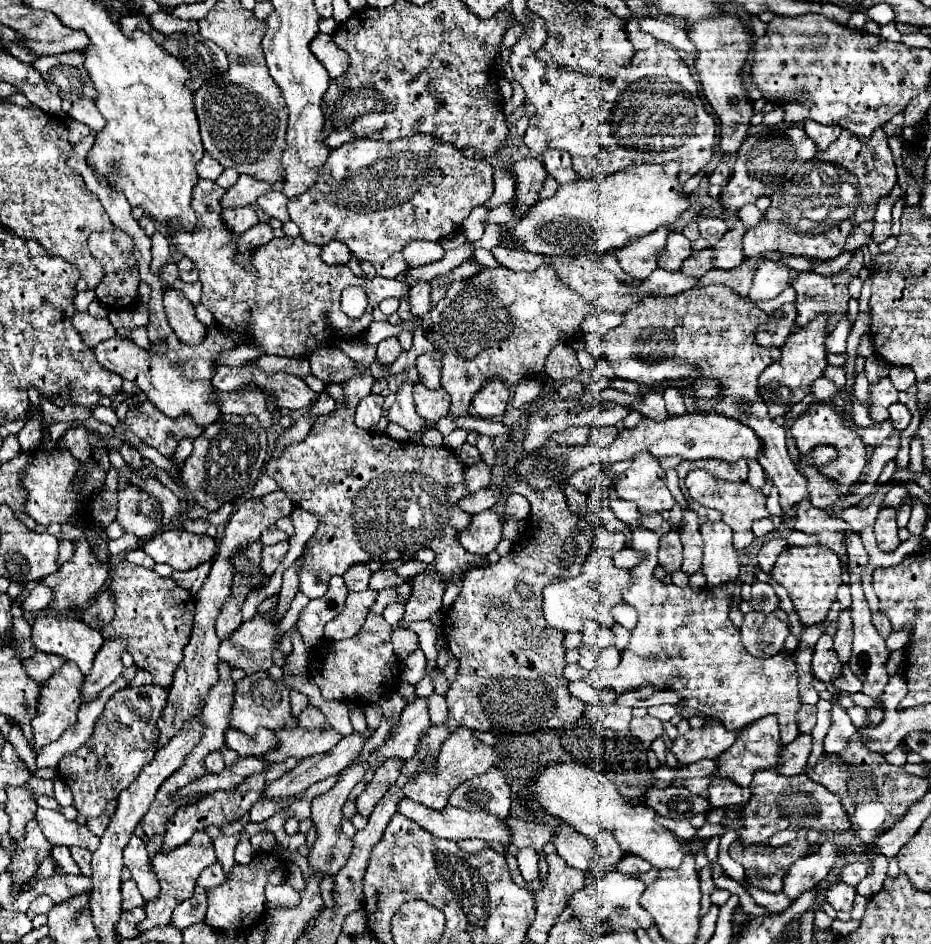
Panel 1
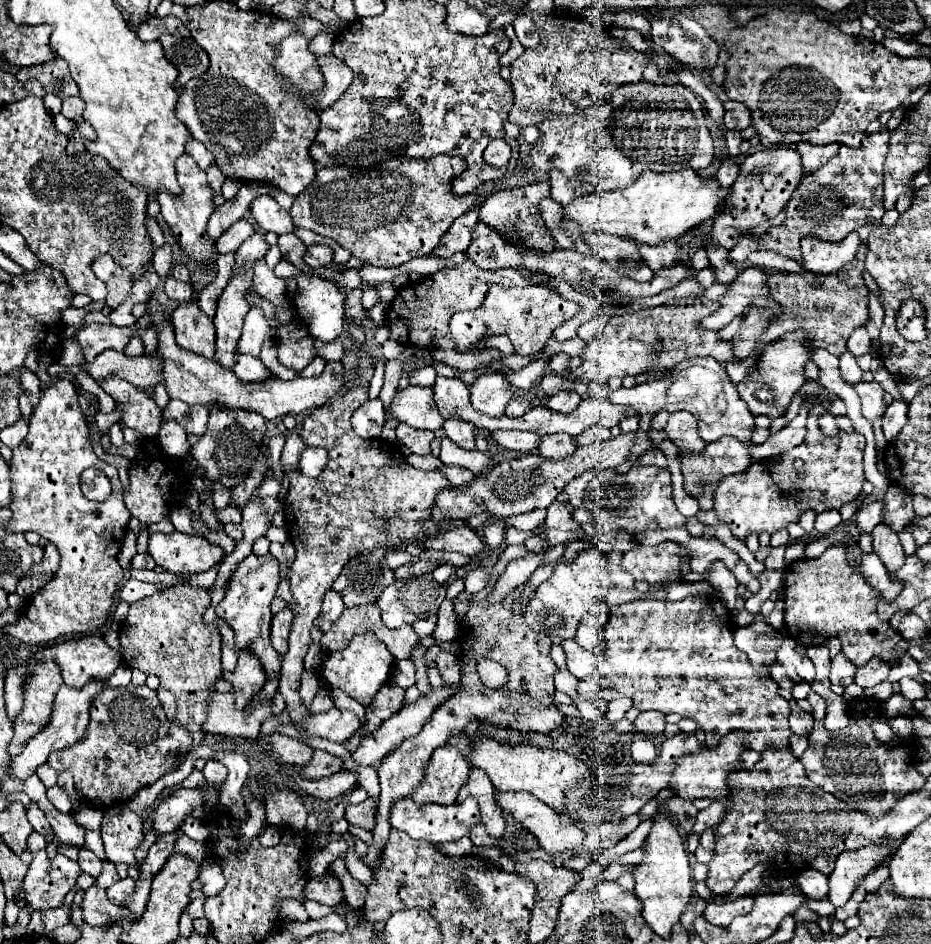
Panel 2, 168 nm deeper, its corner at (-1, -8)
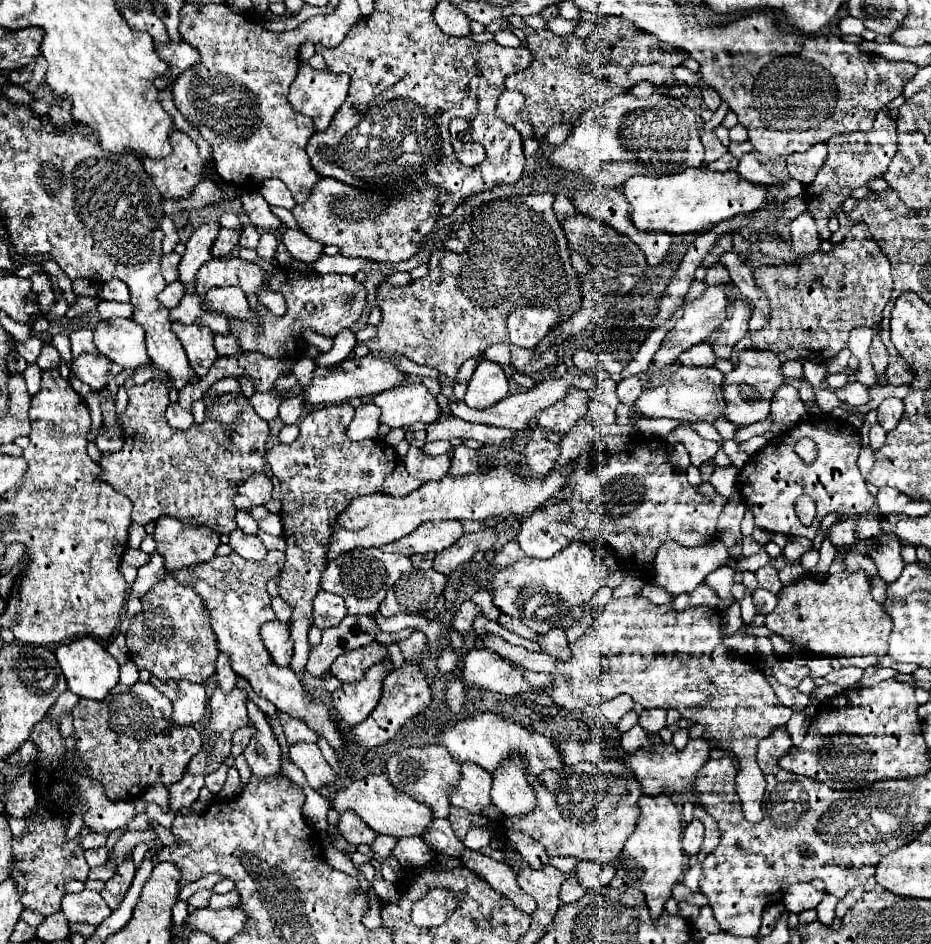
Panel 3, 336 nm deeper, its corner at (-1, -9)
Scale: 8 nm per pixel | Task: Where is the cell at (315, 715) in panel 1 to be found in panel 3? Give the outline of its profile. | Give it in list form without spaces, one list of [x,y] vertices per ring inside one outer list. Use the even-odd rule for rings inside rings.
[[[348,615],[340,625],[324,631],[322,643],[310,649],[306,669],[315,678],[320,678],[326,669],[330,669],[336,657],[340,657],[346,651],[370,645],[376,633],[378,625],[372,621],[372,617]]]

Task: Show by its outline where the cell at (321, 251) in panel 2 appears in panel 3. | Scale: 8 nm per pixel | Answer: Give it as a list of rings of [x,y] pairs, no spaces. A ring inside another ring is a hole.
[[[288,229],[284,235],[284,245],[292,253],[294,259],[310,265],[322,255],[322,245],[318,245],[314,239],[306,237],[300,229]]]

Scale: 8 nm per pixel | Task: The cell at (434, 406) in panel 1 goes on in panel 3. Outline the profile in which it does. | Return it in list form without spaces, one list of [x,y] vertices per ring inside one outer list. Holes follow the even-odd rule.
[[[402,383],[400,387],[374,395],[374,403],[382,409],[380,423],[388,427],[406,427],[414,423],[432,423],[440,409],[436,397],[422,383]]]

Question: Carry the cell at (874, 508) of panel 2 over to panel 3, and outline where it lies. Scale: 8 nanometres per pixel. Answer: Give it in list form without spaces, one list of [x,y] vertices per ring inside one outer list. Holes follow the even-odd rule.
[[[846,517],[826,529],[826,539],[832,541],[834,547],[850,547],[858,539],[854,539],[854,519]]]

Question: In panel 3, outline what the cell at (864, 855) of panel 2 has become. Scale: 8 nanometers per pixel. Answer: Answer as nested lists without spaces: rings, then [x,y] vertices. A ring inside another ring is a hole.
[[[798,883],[798,885],[790,885],[782,903],[788,913],[800,915],[802,911],[816,909],[816,905],[822,901],[822,897],[824,897],[824,893],[816,891],[810,883]]]

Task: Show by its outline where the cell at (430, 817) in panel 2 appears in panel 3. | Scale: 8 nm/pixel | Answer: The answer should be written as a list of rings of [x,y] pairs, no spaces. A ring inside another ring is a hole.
[[[370,775],[360,781],[352,781],[344,789],[336,791],[330,807],[338,813],[354,811],[372,831],[396,837],[412,837],[412,835],[420,837],[434,819],[430,815],[430,809],[426,809],[426,805],[418,805],[418,801],[412,801],[410,795],[396,791],[396,787],[388,781],[386,775]]]

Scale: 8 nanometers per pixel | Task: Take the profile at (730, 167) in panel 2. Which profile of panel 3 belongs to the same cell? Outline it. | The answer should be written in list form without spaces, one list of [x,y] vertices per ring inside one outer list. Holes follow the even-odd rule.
[[[726,153],[726,155],[722,155],[720,159],[708,163],[708,167],[710,167],[712,171],[730,171],[730,169],[736,169],[736,167],[738,167],[738,159],[736,159],[734,155]]]

